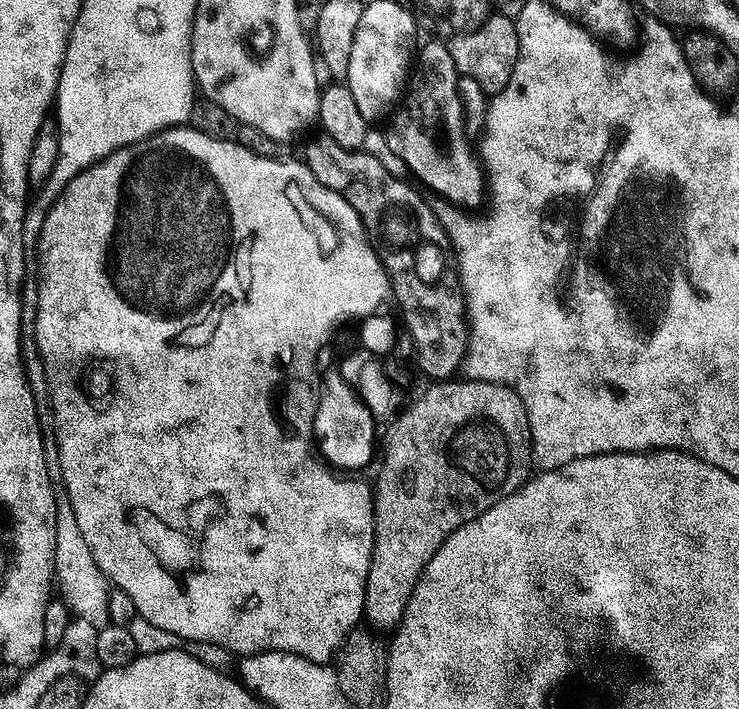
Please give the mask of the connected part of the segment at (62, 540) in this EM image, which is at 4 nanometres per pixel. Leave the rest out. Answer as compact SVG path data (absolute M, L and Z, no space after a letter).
M55 446L45 447L46 470L50 474L52 483L56 485L56 525L54 526L54 566L55 583L58 585L59 599L68 606L73 617L85 620L97 626L109 623L108 618L108 579L104 572L94 562L94 553L90 551L86 538L82 538L82 530L78 521L74 519L74 506L70 506L70 498L66 494L63 484L62 466L58 462L58 450Z

